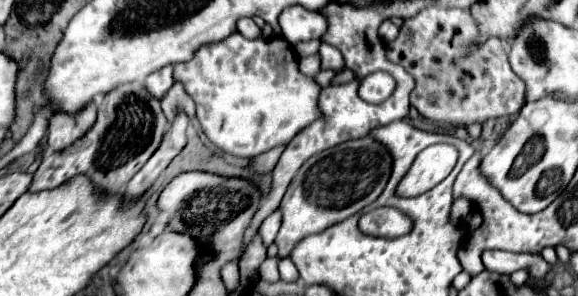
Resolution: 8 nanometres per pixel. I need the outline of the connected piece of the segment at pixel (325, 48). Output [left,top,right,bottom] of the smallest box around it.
[320,43,344,73]

